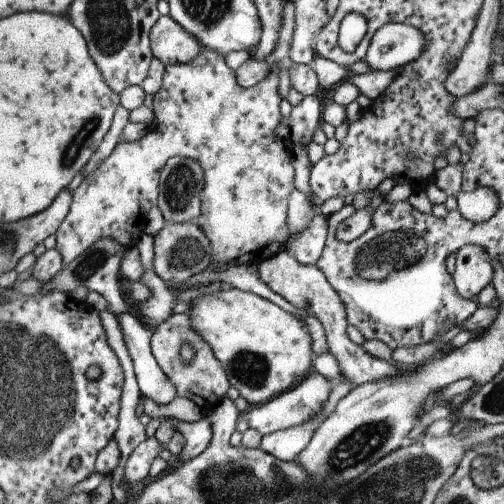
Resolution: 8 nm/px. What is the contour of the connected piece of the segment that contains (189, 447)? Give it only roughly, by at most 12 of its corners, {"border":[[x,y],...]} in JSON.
{"border":[[207,416],[193,424],[171,420],[185,446],[171,462],[179,466],[199,456],[213,438]]}

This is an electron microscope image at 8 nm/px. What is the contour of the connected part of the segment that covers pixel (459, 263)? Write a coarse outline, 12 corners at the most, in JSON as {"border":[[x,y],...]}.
{"border":[[483,246],[455,252],[453,286],[463,300],[493,280]]}

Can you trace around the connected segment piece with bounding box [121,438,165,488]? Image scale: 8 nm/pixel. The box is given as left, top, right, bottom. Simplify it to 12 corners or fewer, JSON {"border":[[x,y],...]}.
{"border":[[155,438],[143,440],[125,460],[121,486],[135,484],[165,448]]}

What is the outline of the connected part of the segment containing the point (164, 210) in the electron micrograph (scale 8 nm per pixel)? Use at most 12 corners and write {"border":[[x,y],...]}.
{"border":[[169,158],[159,174],[165,224],[195,222],[205,186],[199,160]]}

